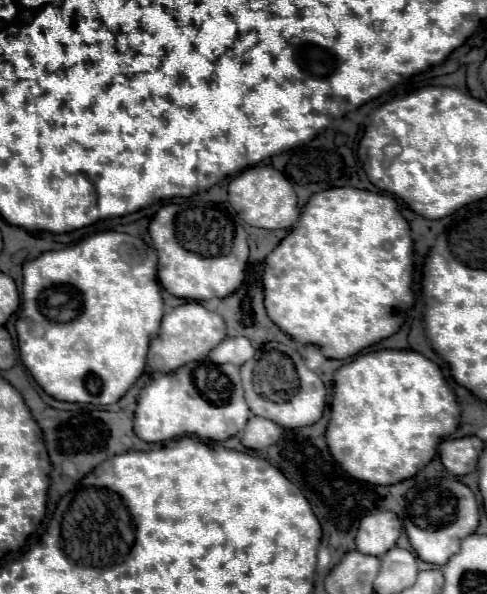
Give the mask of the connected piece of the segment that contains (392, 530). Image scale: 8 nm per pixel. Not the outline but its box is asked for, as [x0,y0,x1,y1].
[356,511,402,557]

